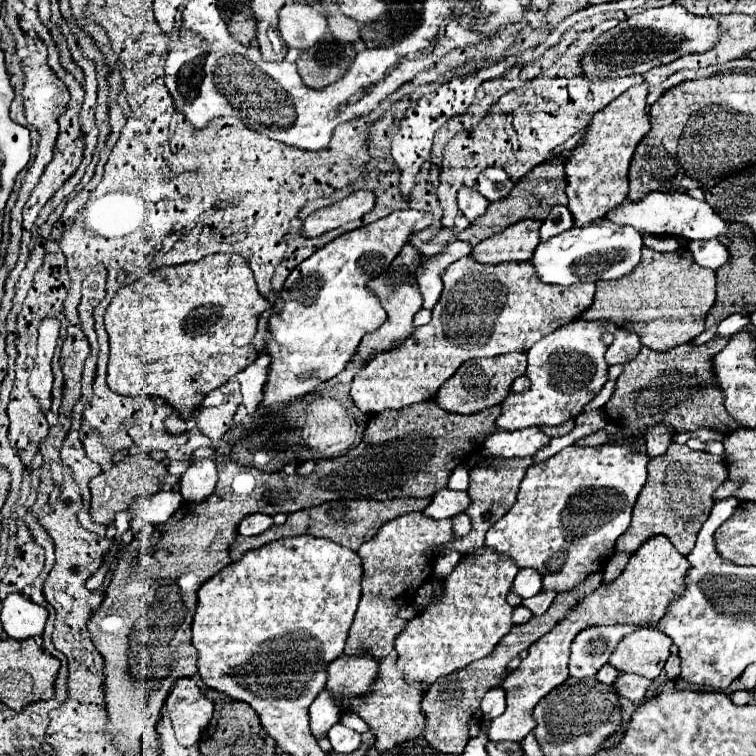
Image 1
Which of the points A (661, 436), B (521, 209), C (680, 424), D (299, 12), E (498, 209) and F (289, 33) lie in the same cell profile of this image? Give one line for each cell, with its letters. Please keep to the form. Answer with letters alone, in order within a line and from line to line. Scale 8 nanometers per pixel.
A
B E
C
D F

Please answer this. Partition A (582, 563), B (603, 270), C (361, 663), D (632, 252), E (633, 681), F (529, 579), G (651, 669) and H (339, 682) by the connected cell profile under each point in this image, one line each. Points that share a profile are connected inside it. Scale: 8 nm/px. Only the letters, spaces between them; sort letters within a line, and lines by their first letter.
A
B D
C H
E
F
G

